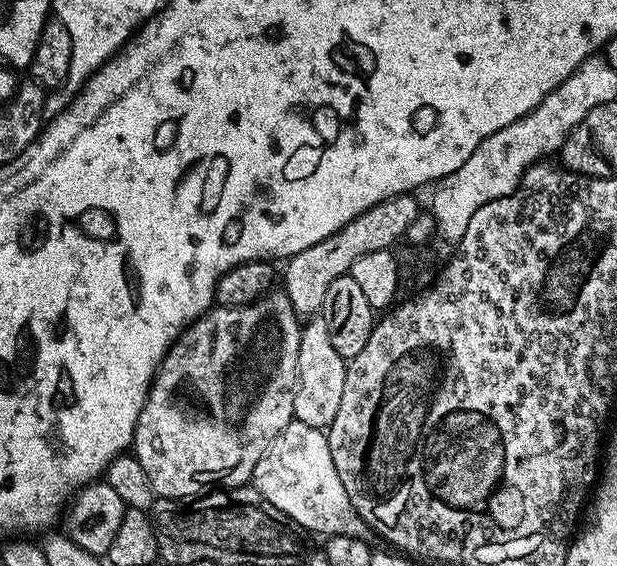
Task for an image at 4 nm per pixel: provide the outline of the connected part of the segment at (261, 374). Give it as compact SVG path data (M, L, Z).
M273 289L250 303L244 303L241 307L225 307L223 305L213 306L203 312L200 318L195 320L185 330L184 334L177 338L176 342L168 348L168 354L160 361L160 366L155 368L152 377L152 387L144 396L144 408L142 413L136 417L136 432L131 439L131 446L142 469L146 469L146 477L150 477L150 485L154 485L157 496L161 499L179 499L181 501L191 500L209 491L227 489L230 487L243 487L251 480L254 473L254 465L266 453L270 441L286 429L286 425L294 422L294 403L297 388L296 370L298 369L298 351L301 320L296 311L290 305L290 297L283 289Z

